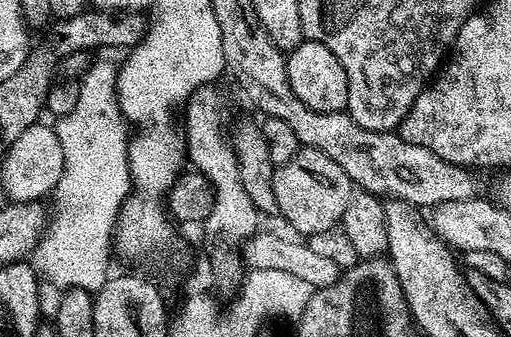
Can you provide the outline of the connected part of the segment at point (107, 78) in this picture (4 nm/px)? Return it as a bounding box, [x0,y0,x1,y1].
[31,60,132,293]

